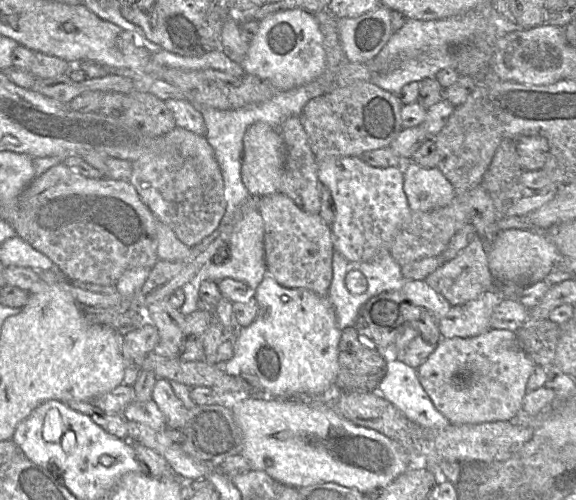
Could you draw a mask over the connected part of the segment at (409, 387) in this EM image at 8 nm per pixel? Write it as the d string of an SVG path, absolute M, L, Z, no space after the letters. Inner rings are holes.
M392 350L382 351L386 373L379 384L381 396L410 420L427 428L445 428L449 420L437 410L422 387L417 369L397 359Z

